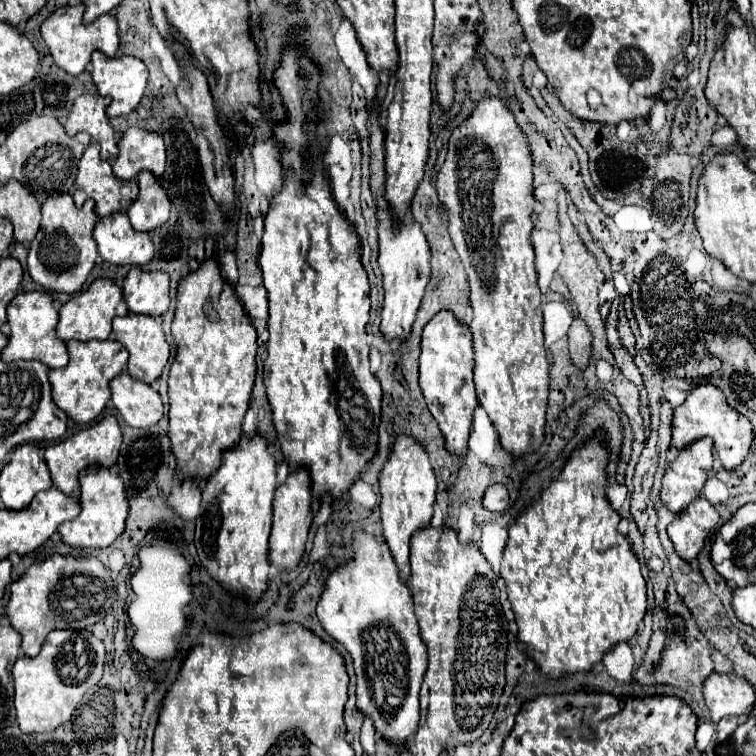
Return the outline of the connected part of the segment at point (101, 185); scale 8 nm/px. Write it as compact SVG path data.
M91 143L79 161L79 175L75 179L75 193L73 193L75 205L81 207L87 199L95 199L95 213L99 217L107 217L119 211L127 211L127 207L135 201L135 197L137 197L137 185L133 181L119 181L113 175L111 165L99 159L99 145Z

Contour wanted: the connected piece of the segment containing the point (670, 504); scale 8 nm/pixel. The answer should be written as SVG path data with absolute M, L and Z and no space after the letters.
M703 437L683 449L679 457L669 463L661 487L661 503L669 511L681 513L695 497L701 495L703 485L707 481L707 473L713 465L711 449L711 439Z

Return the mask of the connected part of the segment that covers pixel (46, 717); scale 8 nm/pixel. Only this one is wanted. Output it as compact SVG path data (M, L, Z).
M63 629L63 631L51 631L47 635L47 641L41 647L41 653L37 657L25 657L21 655L13 669L13 681L15 681L15 711L17 711L17 723L19 729L25 735L35 733L47 733L57 729L59 725L67 723L77 709L77 703L85 695L87 689L91 689L93 681L81 681L81 683L65 683L61 677L61 671L55 667L55 659L61 655L63 645L71 641L77 635L77 631Z

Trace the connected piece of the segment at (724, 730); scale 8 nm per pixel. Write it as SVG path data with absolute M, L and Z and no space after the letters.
M723 717L719 721L719 725L717 725L717 739L719 741L727 739L737 729L737 725L739 725L739 719L737 717Z

